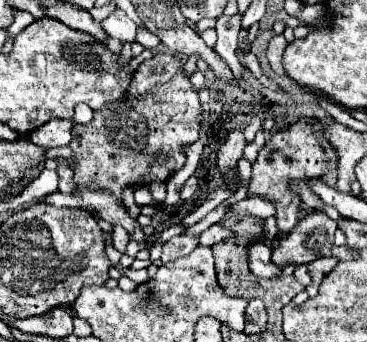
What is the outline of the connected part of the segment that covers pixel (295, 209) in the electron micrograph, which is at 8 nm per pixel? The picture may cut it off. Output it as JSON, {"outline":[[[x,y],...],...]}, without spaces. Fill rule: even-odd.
{"outline":[[[298,120],[290,124],[286,130],[272,134],[270,140],[264,144],[264,148],[258,152],[256,162],[252,162],[248,196],[262,196],[276,204],[276,210],[278,210],[276,220],[282,232],[290,232],[300,220],[302,198],[298,194],[298,188],[292,182],[310,184],[314,178],[320,178],[328,172],[328,158],[316,140],[314,126],[316,124],[312,120]]]}

